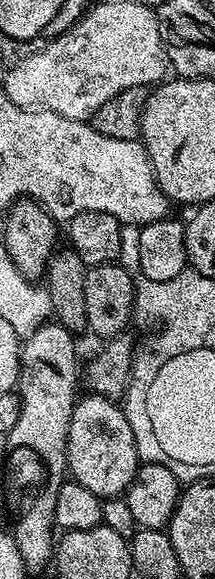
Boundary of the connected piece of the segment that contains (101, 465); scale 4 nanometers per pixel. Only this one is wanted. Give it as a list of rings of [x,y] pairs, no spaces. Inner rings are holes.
[[[87,393],[84,399],[82,396],[71,414],[67,434],[67,469],[70,478],[85,485],[85,489],[90,489],[92,493],[97,493],[102,500],[114,499],[126,492],[140,466],[137,441],[133,437],[126,410],[116,400],[106,399],[103,395]]]

